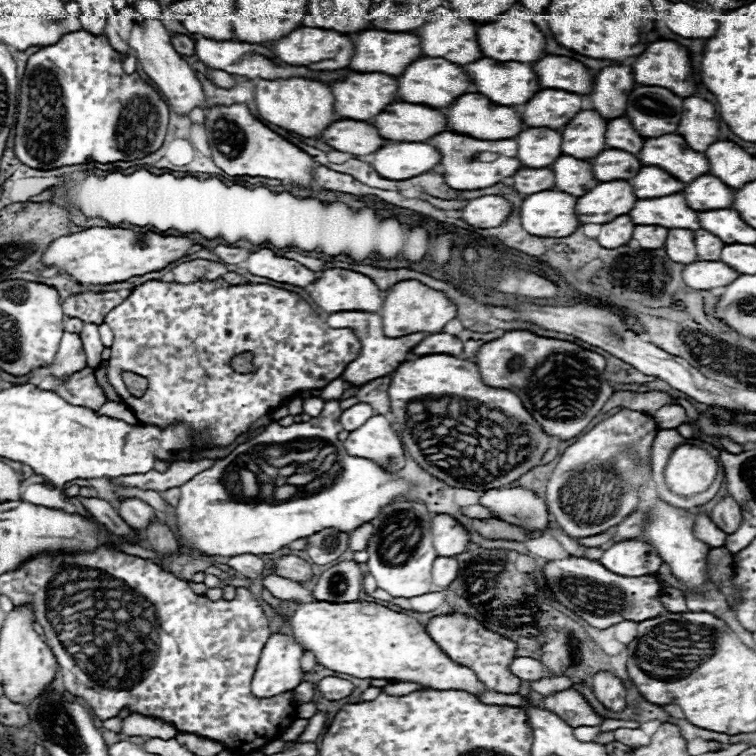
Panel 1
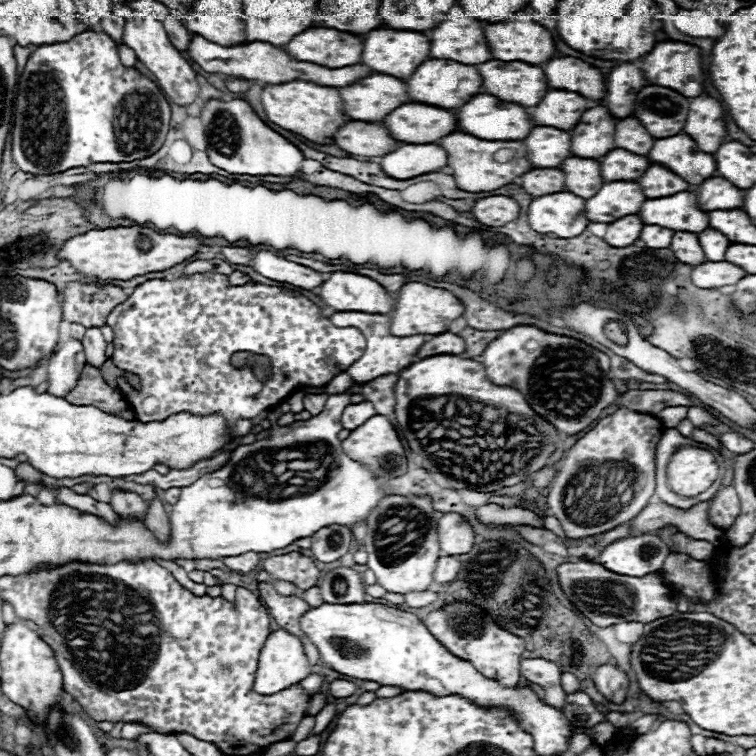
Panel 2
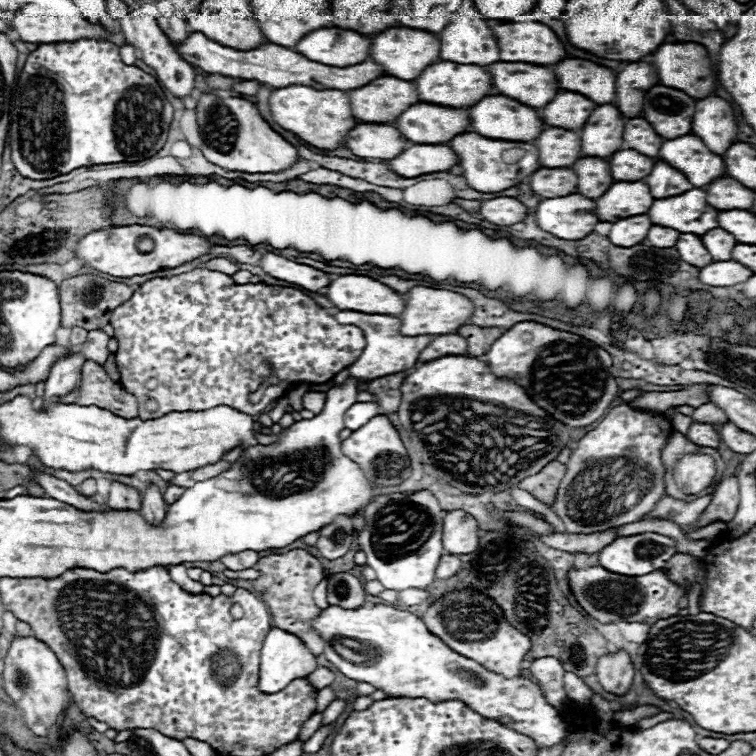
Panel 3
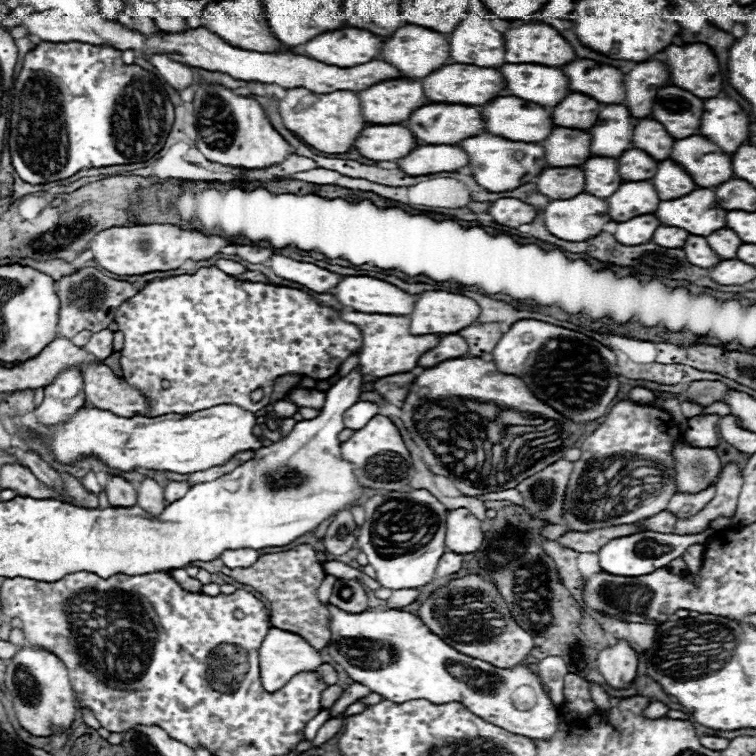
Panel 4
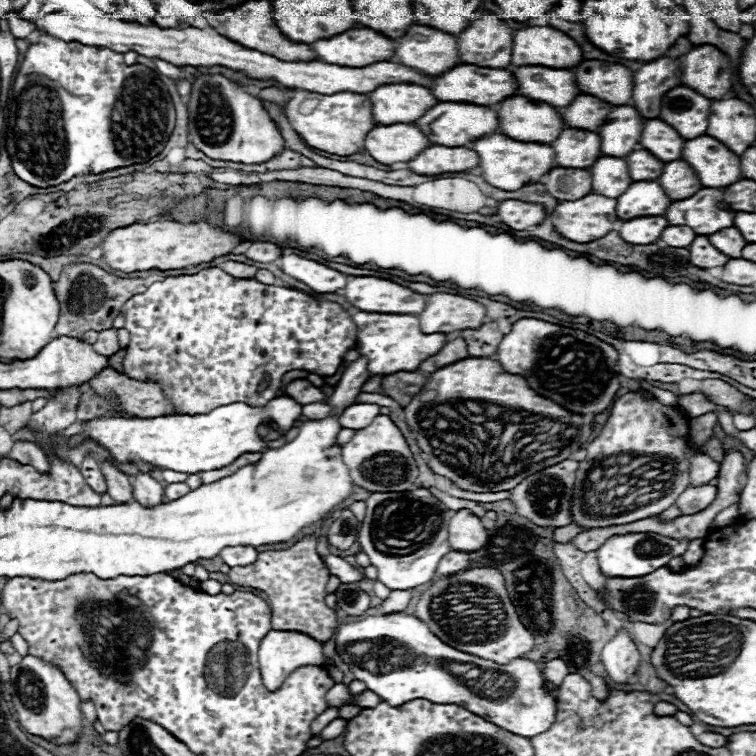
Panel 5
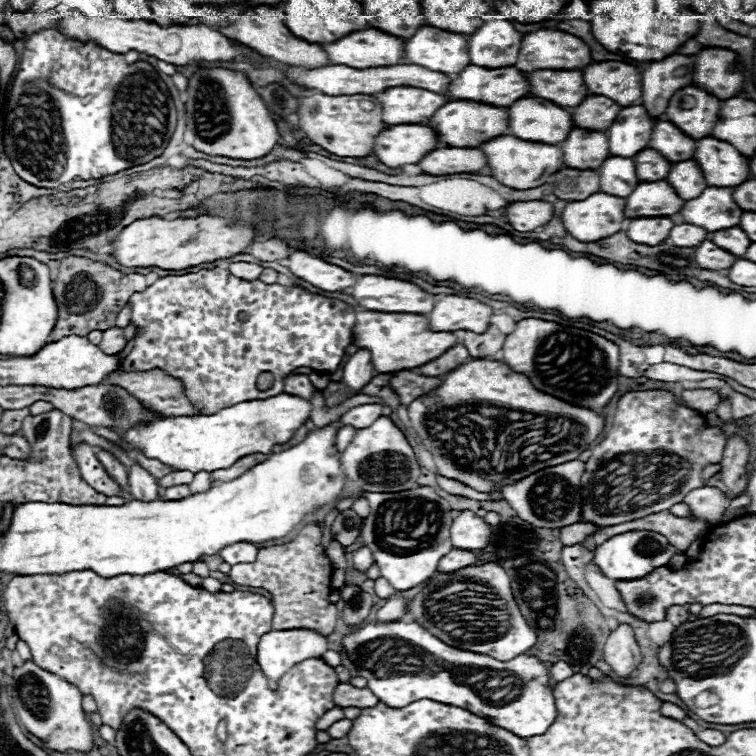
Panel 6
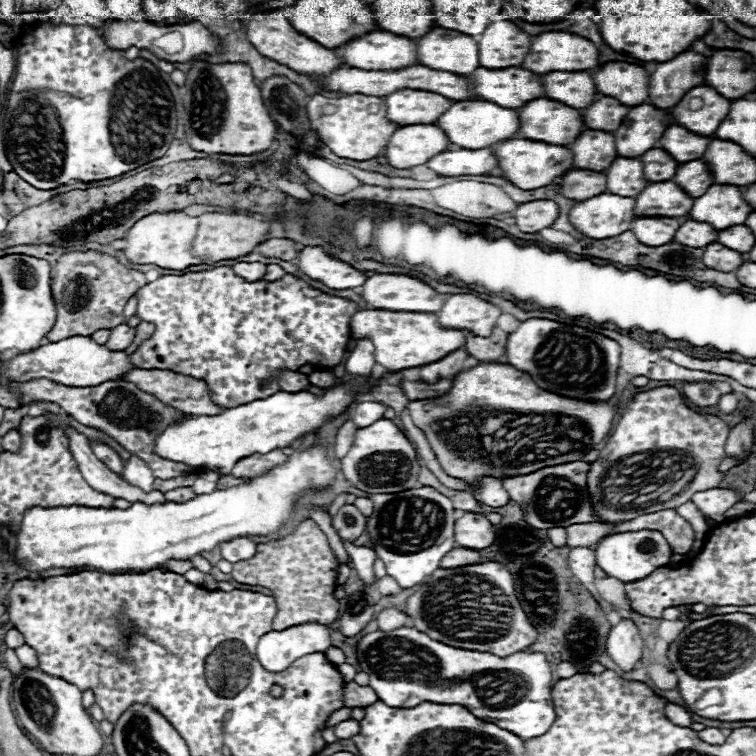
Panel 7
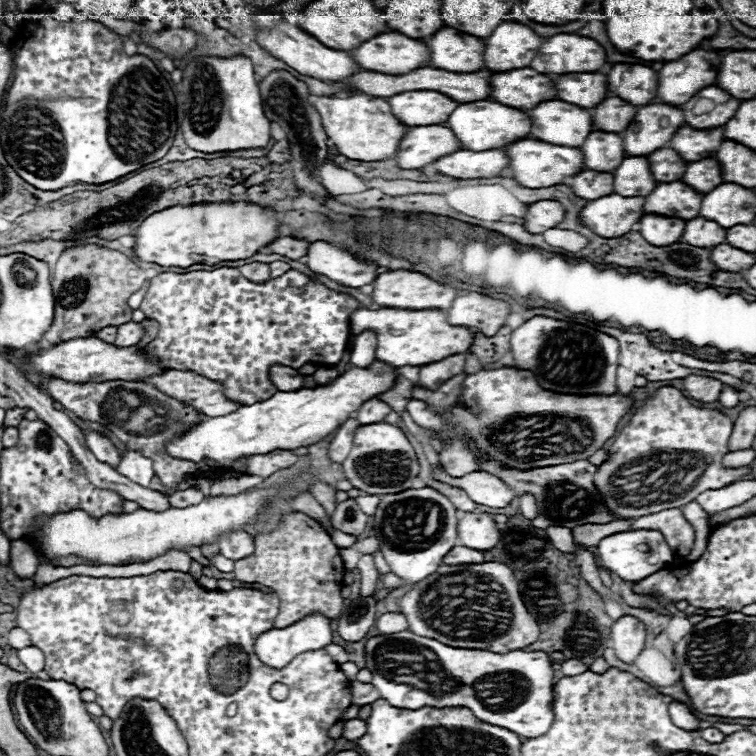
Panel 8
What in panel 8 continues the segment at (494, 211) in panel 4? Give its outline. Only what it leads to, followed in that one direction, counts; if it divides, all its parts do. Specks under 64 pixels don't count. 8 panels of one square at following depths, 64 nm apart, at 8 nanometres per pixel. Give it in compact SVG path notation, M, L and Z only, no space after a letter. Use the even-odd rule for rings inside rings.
M540 200L530 204L528 214L524 216L524 226L528 228L528 232L532 234L542 234L550 228L556 228L566 216L566 210L560 202L556 200Z

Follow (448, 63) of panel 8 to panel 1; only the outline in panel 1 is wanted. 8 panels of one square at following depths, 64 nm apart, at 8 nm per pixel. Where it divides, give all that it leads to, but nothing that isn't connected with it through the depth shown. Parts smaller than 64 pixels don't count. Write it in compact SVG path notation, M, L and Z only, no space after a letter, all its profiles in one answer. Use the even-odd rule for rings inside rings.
M364 30L354 36L356 54L350 68L358 72L384 72L400 76L414 60L422 58L420 36L410 32Z

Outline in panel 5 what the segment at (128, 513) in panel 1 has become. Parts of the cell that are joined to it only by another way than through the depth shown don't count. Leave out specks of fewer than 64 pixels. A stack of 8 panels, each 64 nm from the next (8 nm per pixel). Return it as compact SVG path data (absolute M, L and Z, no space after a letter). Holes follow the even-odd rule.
M110 460L102 462L102 474L108 482L108 494L116 500L116 504L126 504L132 500L132 484L128 474L120 472L118 466Z

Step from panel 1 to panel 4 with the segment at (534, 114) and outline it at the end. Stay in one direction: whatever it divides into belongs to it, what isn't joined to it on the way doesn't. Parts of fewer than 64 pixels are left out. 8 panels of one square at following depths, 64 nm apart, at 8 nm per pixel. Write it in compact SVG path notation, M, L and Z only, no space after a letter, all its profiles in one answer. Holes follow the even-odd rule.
M572 92L570 96L564 98L564 102L560 102L554 110L554 124L564 126L564 128L578 128L578 130L588 130L596 124L598 120L598 112L602 112L604 104L596 102L590 96Z

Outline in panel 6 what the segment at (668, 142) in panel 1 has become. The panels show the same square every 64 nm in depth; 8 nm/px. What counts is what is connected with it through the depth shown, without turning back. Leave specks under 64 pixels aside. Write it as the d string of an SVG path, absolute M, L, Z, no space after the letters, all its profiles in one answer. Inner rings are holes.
M712 136L698 140L694 160L700 164L708 186L738 186L750 176L748 158L732 144Z

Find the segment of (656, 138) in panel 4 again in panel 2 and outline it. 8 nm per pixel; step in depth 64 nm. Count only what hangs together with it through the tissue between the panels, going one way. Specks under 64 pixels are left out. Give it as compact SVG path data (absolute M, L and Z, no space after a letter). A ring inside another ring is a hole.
M626 118L616 124L616 146L630 150L634 154L646 156L652 150L654 138L648 134L648 130L642 126L638 118Z

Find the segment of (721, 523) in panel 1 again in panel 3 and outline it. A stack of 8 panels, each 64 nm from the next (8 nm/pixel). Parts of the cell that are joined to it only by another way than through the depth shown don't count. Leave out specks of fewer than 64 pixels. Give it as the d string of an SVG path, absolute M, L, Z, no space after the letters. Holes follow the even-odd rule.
M736 474L722 478L716 484L714 498L708 504L708 508L698 518L696 526L704 528L712 522L730 522L738 510L738 478Z

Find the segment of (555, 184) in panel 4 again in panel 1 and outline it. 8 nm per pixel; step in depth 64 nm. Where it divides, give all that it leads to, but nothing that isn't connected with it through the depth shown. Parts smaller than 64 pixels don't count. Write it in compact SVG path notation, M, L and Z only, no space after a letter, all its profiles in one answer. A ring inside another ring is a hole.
M520 168L514 176L512 176L512 184L514 188L524 194L536 194L536 192L544 192L544 190L554 190L554 172L550 168Z

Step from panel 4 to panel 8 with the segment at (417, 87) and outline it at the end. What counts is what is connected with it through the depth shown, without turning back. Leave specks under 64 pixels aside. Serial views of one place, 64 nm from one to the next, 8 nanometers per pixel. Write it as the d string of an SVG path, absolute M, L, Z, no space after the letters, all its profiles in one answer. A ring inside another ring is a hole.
M412 90L388 98L392 112L406 126L444 124L458 106L456 100L434 90Z

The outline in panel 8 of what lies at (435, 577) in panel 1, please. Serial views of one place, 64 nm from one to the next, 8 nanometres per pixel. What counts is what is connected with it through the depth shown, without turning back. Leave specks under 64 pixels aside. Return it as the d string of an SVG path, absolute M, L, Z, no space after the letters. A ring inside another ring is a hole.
M454 546L442 560L444 564L482 564L484 562L484 552L472 550L472 548L462 548Z

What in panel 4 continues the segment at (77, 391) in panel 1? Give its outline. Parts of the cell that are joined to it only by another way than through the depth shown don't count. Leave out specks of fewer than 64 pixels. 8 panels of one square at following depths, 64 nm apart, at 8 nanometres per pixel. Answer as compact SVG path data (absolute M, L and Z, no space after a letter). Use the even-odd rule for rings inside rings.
M88 364L84 368L84 392L96 408L110 410L116 416L146 416L148 398L124 378L114 376L114 372L104 364Z

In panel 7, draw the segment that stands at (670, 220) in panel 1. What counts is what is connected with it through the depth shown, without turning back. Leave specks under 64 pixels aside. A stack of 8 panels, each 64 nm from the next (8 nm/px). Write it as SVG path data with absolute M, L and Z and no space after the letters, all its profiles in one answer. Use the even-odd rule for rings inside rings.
M712 184L704 196L694 200L690 220L708 222L716 230L726 230L736 224L744 224L754 212L746 200L742 200L742 188L732 184Z

